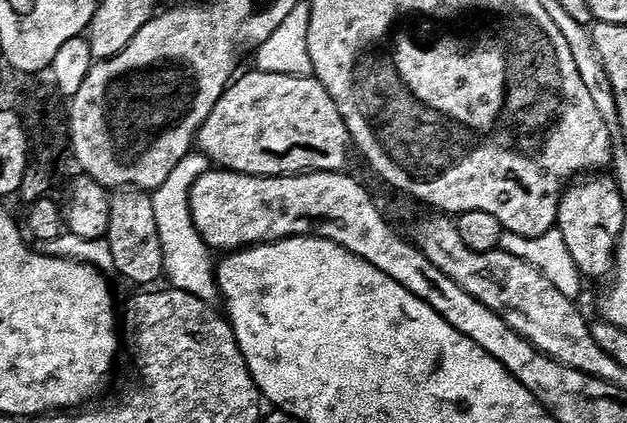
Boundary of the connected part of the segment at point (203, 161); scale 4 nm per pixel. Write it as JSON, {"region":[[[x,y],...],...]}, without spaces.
{"region":[[[189,152],[186,156],[182,156],[182,160],[178,160],[178,164],[174,164],[174,169],[166,176],[166,180],[162,180],[162,184],[158,184],[158,188],[151,191],[151,195],[154,204],[154,228],[158,236],[158,244],[162,244],[162,264],[166,279],[168,278],[167,285],[174,290],[190,292],[190,296],[198,296],[198,300],[203,302],[215,303],[218,291],[214,269],[214,251],[211,246],[205,244],[200,233],[194,228],[194,220],[190,216],[190,204],[188,203],[188,193],[194,180],[198,180],[198,176],[202,176],[202,172],[209,169],[208,157],[199,152]]]}

